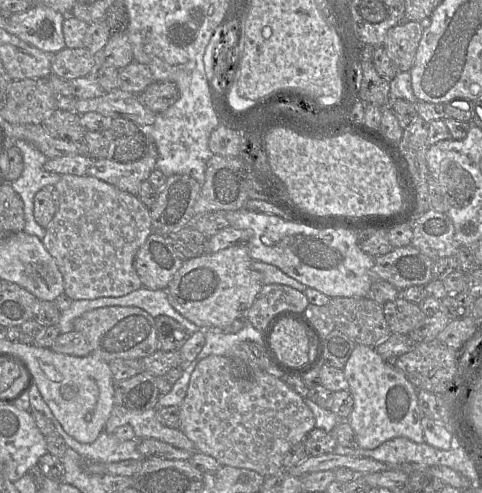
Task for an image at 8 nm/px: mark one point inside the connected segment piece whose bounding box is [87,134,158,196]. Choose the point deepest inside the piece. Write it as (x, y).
(128, 177)

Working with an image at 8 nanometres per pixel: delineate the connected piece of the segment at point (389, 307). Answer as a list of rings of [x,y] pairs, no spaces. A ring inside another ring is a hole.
[[[403,297],[384,304],[383,311],[391,332],[403,335],[408,335],[426,318],[418,304]]]

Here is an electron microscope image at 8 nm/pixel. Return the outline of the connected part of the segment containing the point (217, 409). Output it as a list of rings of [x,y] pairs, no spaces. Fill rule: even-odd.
[[[210,355],[197,364],[191,375],[186,396],[179,405],[179,408],[179,429],[195,444],[197,452],[215,458],[222,466],[253,470],[264,477],[272,476],[281,472],[283,469],[283,459],[286,453],[294,445],[302,442],[305,436],[315,428],[315,417],[311,409],[305,403],[304,398],[289,388],[287,384],[276,375],[276,373],[266,372],[260,368],[246,368],[246,365],[243,363],[236,363],[233,358],[226,356]]]

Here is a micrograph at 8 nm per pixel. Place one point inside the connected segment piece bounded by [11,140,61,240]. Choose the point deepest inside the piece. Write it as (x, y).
(34, 177)

